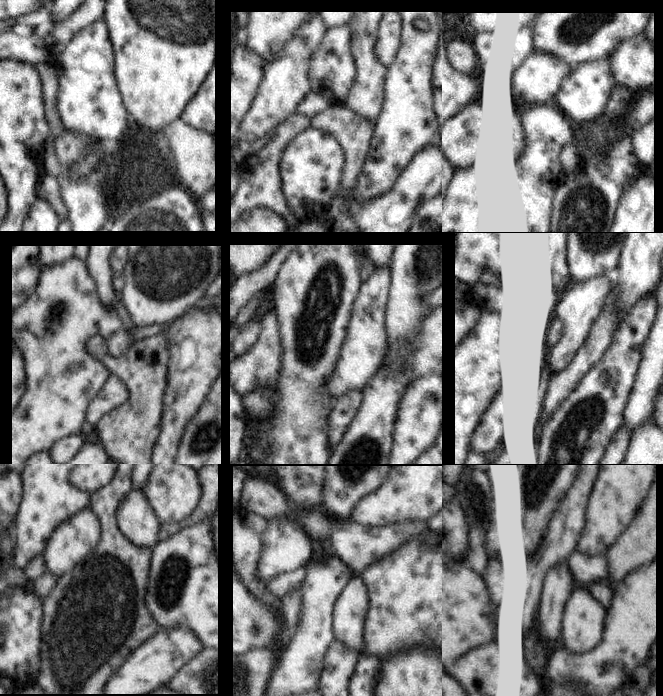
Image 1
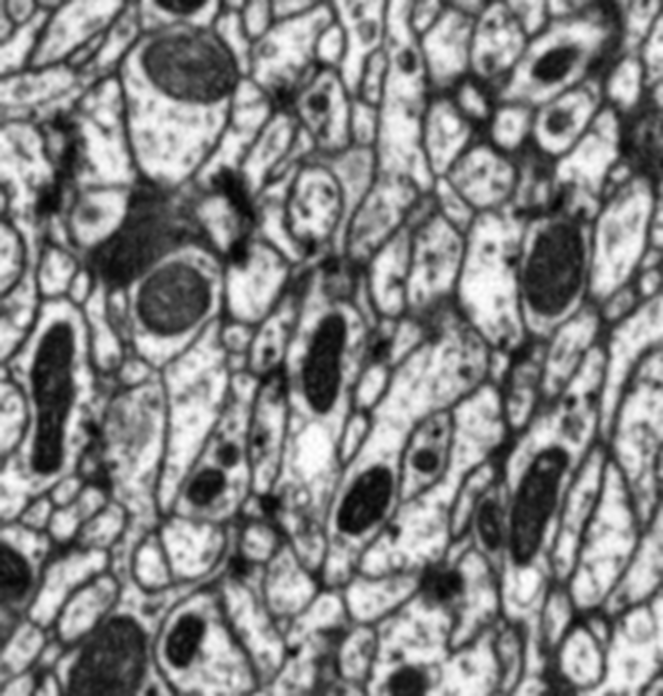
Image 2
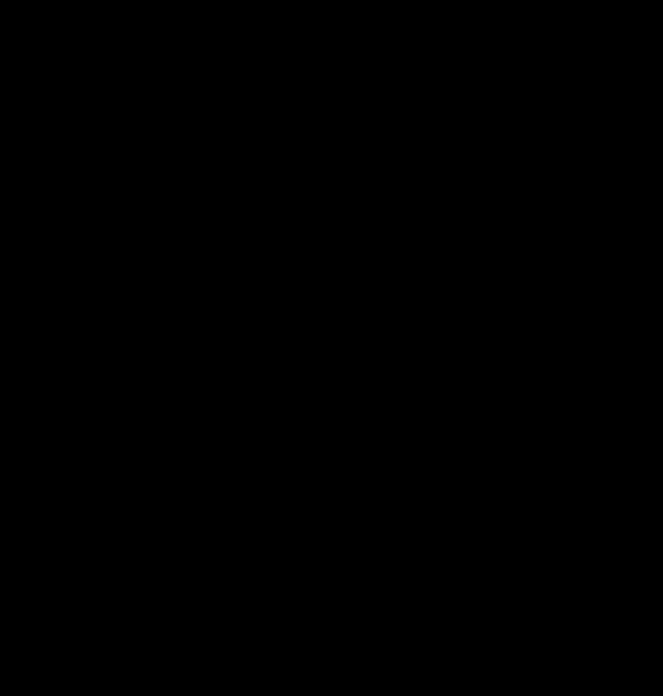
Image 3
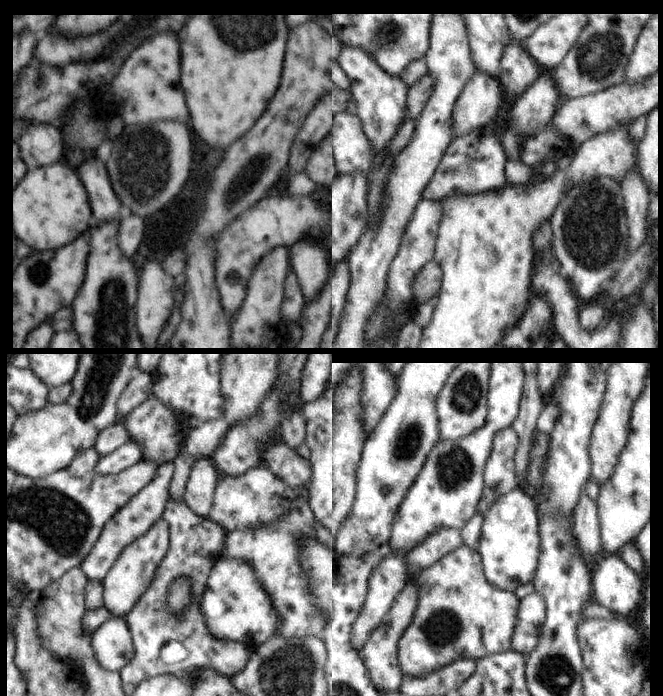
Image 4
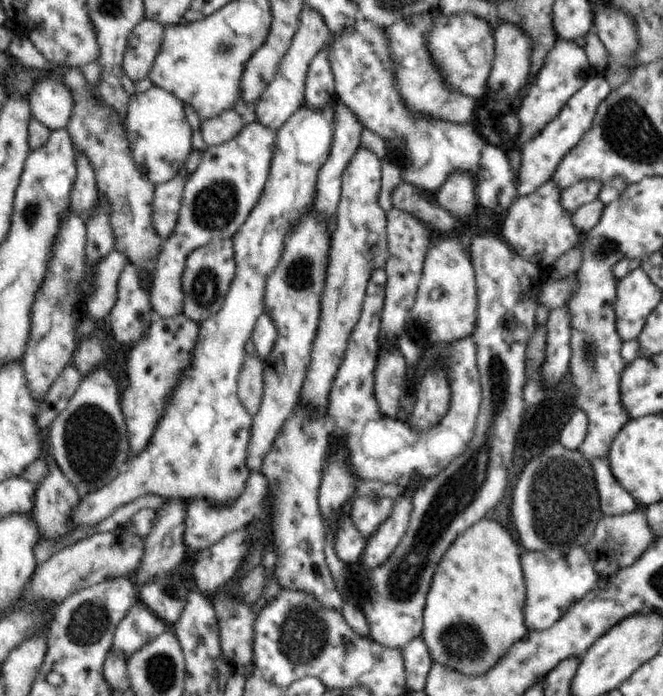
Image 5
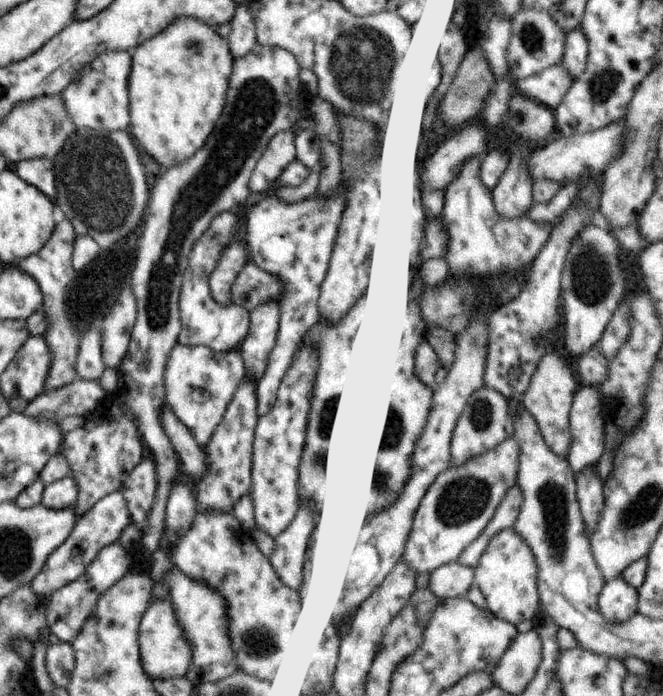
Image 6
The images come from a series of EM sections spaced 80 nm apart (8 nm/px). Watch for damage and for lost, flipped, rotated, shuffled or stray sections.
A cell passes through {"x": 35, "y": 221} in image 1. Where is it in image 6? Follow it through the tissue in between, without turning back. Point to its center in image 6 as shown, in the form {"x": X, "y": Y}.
{"x": 40, "y": 173}

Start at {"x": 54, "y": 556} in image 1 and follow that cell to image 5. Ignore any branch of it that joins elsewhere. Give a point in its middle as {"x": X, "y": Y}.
{"x": 566, "y": 67}

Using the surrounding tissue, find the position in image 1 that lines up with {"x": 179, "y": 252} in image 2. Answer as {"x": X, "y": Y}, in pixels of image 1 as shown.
{"x": 165, "y": 198}

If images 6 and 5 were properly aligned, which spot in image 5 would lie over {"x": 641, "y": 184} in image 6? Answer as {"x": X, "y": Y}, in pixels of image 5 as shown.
{"x": 41, "y": 529}

